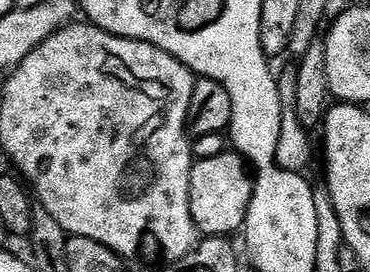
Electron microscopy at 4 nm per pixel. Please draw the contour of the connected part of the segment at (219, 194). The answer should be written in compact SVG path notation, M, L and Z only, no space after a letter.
M235 151L214 155L214 159L196 161L190 175L190 215L197 230L210 237L239 234L250 207L253 184L253 170Z

